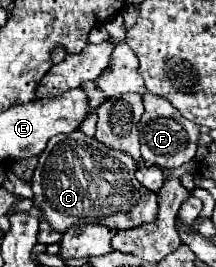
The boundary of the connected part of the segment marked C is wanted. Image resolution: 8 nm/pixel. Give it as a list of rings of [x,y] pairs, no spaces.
[[[81,129],[75,133],[61,133],[47,141],[47,147],[39,155],[37,169],[31,179],[33,203],[41,211],[43,219],[49,221],[51,229],[65,233],[73,225],[107,225],[111,229],[133,229],[137,225],[147,225],[157,219],[157,193],[147,191],[135,177],[137,161],[121,149],[103,149],[103,145],[85,135]]]

